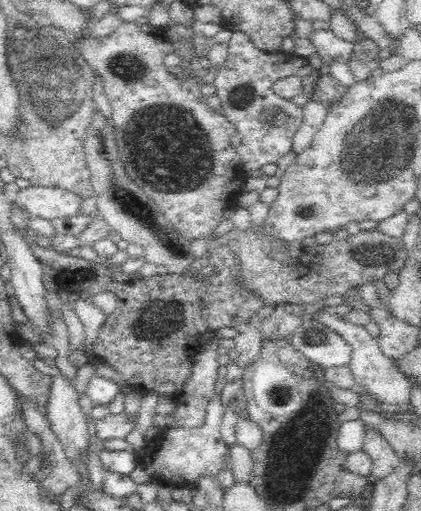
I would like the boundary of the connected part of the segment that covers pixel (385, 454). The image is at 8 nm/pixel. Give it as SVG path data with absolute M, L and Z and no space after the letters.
M367 428L362 449L371 457L371 476L378 479L387 477L395 469L399 461L399 457L393 451L393 448L373 429Z

